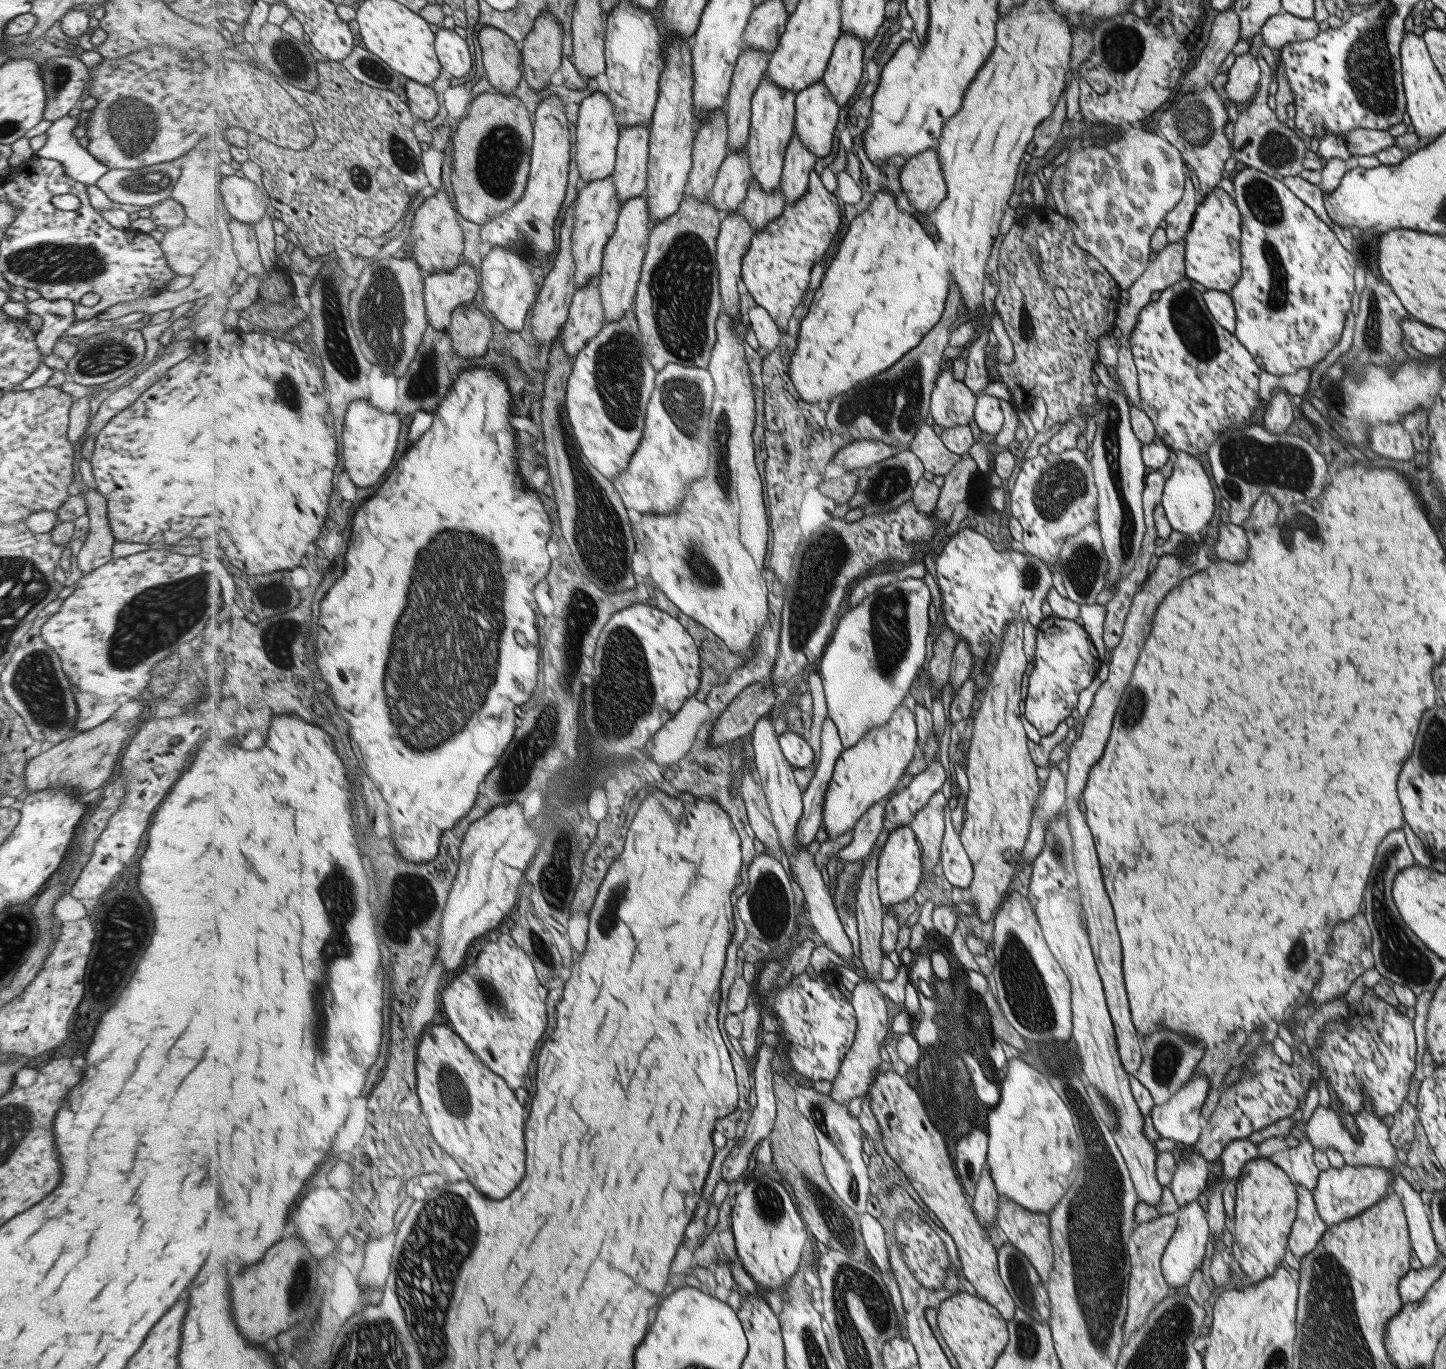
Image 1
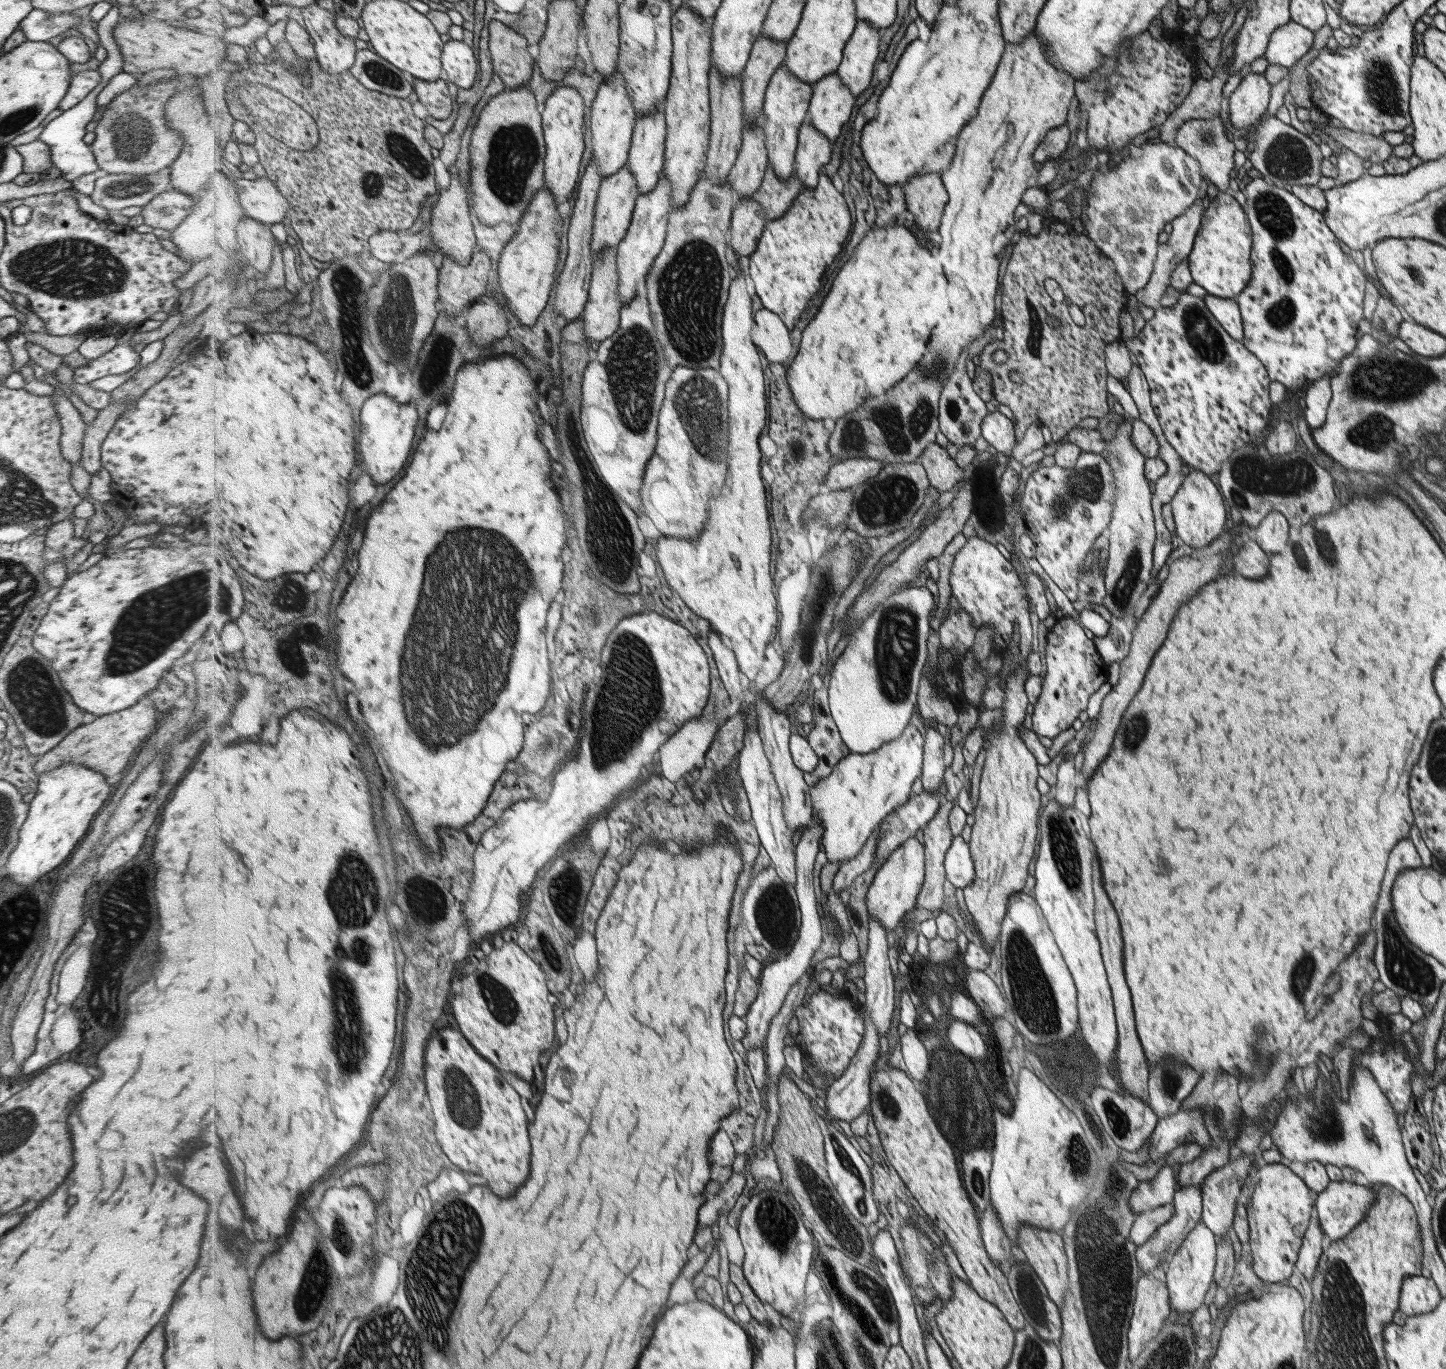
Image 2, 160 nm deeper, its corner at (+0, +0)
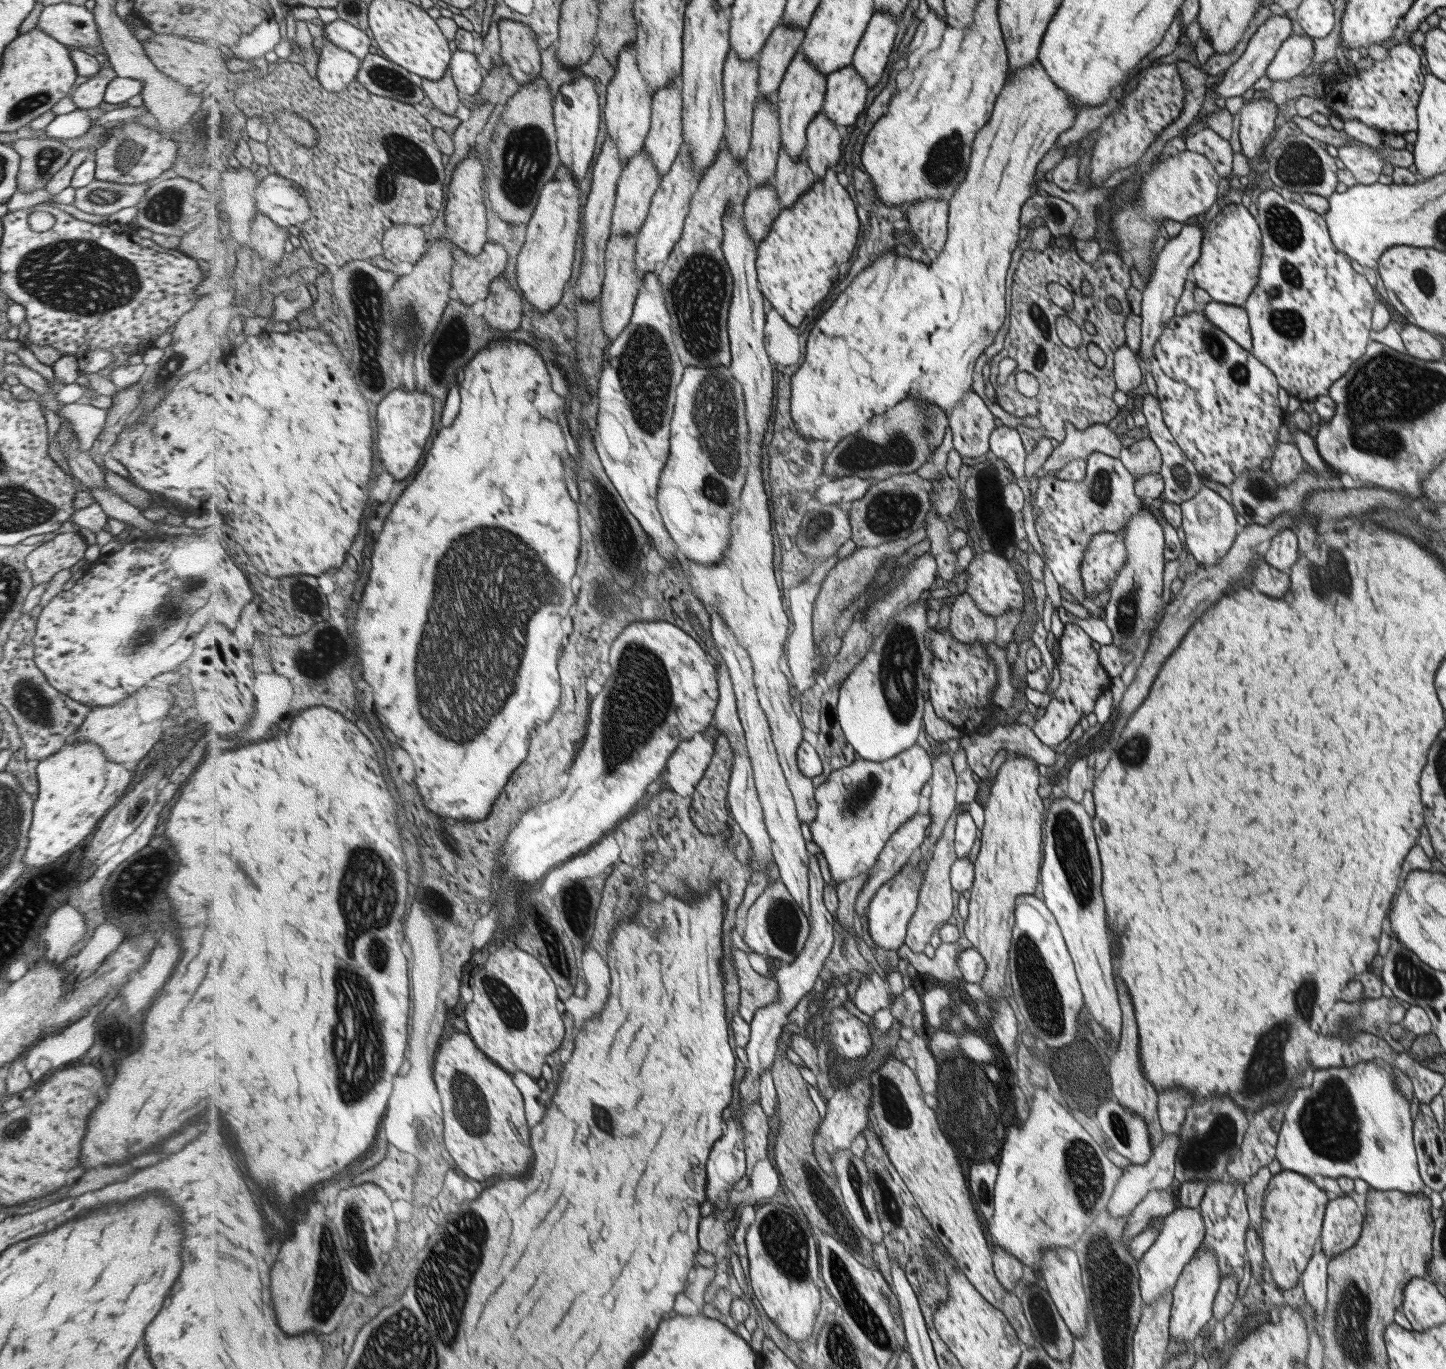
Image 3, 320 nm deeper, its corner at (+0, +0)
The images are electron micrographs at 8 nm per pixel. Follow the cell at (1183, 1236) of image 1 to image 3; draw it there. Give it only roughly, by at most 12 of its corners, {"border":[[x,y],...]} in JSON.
{"border":[[1197,1249],[1171,1289],[1168,1336],[1192,1344],[1212,1316],[1220,1272]]}

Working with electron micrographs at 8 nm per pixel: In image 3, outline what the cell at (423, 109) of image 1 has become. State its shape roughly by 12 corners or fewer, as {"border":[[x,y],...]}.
{"border":[[450,70],[441,80],[424,79],[435,108],[450,116],[464,97]]}

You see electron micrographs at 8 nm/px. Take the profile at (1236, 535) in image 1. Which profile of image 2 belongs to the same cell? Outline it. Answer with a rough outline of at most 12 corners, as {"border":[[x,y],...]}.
{"border":[[1251,538],[1232,555],[1233,570],[1263,578],[1268,556]]}

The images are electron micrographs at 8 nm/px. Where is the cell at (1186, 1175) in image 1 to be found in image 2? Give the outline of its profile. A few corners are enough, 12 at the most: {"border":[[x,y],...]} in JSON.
{"border":[[1177,1187],[1173,1214],[1136,1246],[1140,1274],[1171,1260],[1201,1217],[1201,1188]]}

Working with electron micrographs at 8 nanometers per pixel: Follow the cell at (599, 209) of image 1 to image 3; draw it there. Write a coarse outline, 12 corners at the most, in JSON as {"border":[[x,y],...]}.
{"border":[[647,151],[627,161],[612,236],[638,234],[663,174]]}

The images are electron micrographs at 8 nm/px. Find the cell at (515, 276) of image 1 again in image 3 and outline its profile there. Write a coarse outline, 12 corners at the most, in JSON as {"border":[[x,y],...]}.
{"border":[[562,164],[517,257],[518,288],[544,316],[573,278],[585,207]]}

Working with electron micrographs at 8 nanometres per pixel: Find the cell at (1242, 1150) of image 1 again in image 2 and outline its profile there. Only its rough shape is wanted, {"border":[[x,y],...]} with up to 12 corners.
{"border":[[1233,1153],[1200,1185],[1200,1220],[1234,1238],[1231,1223],[1253,1157]]}

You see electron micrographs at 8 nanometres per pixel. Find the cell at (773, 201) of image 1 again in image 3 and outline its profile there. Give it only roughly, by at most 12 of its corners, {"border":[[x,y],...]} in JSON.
{"border":[[782,149],[771,184],[783,208],[819,180],[807,161]]}

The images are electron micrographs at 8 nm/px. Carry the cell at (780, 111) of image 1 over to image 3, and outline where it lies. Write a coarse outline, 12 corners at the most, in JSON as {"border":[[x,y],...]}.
{"border":[[798,52],[775,95],[782,148],[797,161],[828,75]]}

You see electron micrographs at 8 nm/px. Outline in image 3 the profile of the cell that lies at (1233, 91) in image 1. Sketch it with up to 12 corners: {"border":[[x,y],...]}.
{"border":[[1243,99],[1238,139],[1246,158],[1257,158],[1275,132],[1276,104]]}

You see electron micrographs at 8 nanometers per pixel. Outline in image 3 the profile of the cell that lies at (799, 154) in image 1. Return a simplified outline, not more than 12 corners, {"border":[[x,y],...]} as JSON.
{"border":[[819,113],[800,158],[821,179],[841,160],[837,123]]}

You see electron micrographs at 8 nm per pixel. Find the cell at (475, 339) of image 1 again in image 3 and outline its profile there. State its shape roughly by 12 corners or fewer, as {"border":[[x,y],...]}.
{"border":[[497,277],[483,317],[493,329],[524,327],[523,298]]}

